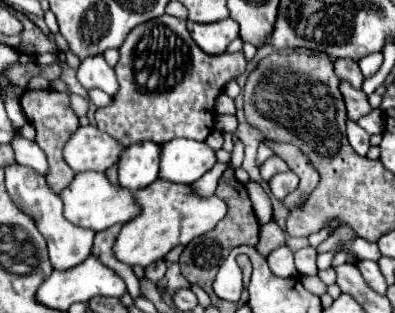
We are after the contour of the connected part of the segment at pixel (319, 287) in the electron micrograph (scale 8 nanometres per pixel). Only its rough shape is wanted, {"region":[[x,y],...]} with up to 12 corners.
{"region":[[303,276],[301,282],[308,291],[322,296],[327,286],[315,276]]}

